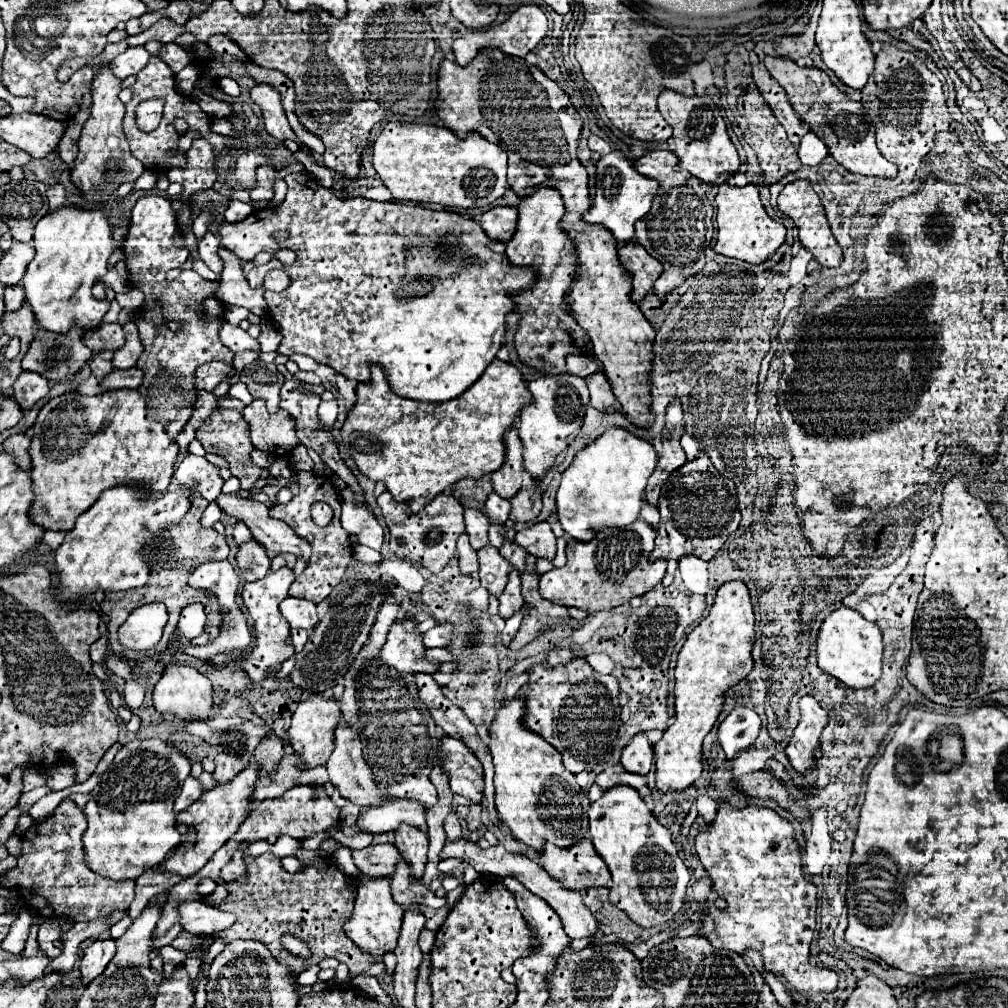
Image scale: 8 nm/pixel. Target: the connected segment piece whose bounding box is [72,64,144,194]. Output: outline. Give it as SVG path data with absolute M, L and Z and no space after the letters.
M100 64L98 66L98 74L94 76L92 84L90 84L90 92L92 92L92 114L88 118L88 122L84 124L82 136L78 140L78 158L74 162L74 170L72 170L72 182L84 192L88 194L90 188L98 188L102 194L112 194L118 190L120 184L124 182L136 182L142 172L144 166L130 154L126 136L122 132L122 120L124 120L124 104L118 98L118 92L122 88L122 80L118 80L112 74L110 64Z

